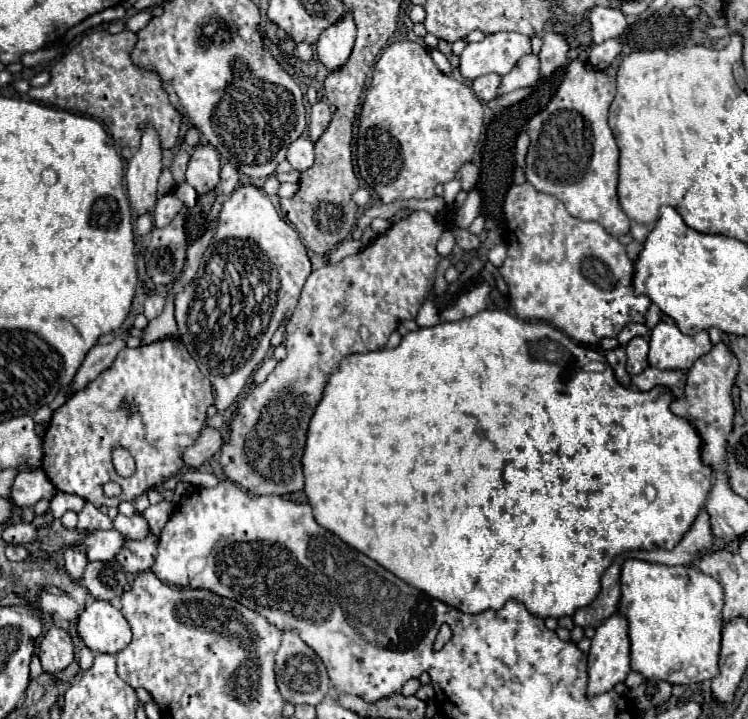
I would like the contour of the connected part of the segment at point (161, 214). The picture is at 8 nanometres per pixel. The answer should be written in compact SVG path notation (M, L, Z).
M164 194L154 206L154 226L164 228L182 208L184 208L182 200L178 200L174 194Z

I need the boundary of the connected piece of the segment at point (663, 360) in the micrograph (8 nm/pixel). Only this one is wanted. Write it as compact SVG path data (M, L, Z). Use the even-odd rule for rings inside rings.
M660 322L650 334L648 362L660 370L688 370L710 348L712 342L706 330L690 336L682 334L674 322Z

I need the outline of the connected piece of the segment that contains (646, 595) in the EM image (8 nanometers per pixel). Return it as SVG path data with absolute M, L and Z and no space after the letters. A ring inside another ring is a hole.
M630 558L622 566L620 612L630 624L632 670L670 684L698 684L718 676L724 590L694 566L664 566Z

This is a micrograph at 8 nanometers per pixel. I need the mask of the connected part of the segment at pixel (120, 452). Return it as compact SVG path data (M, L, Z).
M114 448L112 452L112 460L114 460L114 468L116 472L132 472L130 464L134 464L134 458L130 456L130 452L126 448Z

